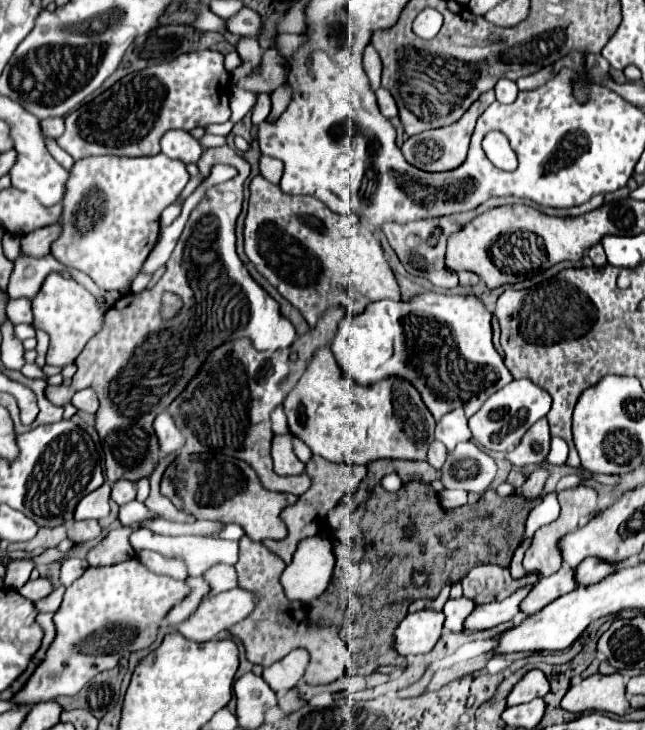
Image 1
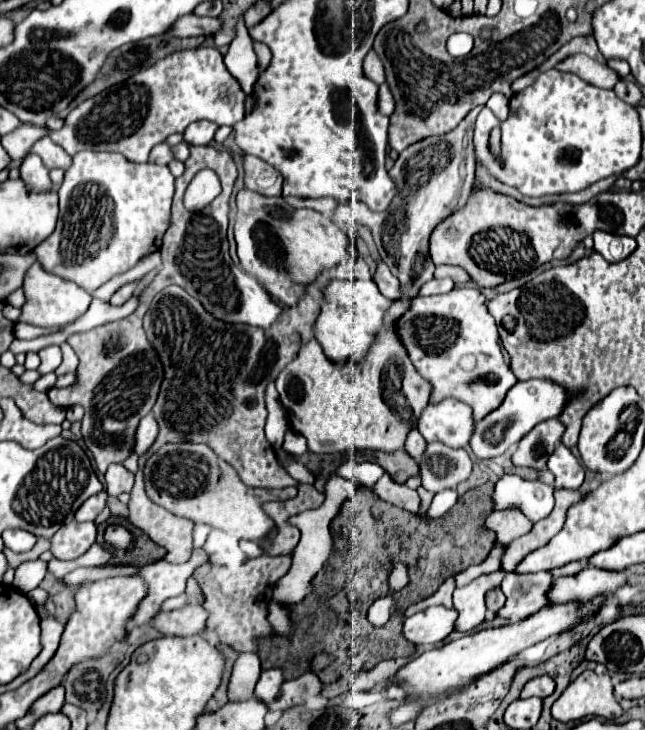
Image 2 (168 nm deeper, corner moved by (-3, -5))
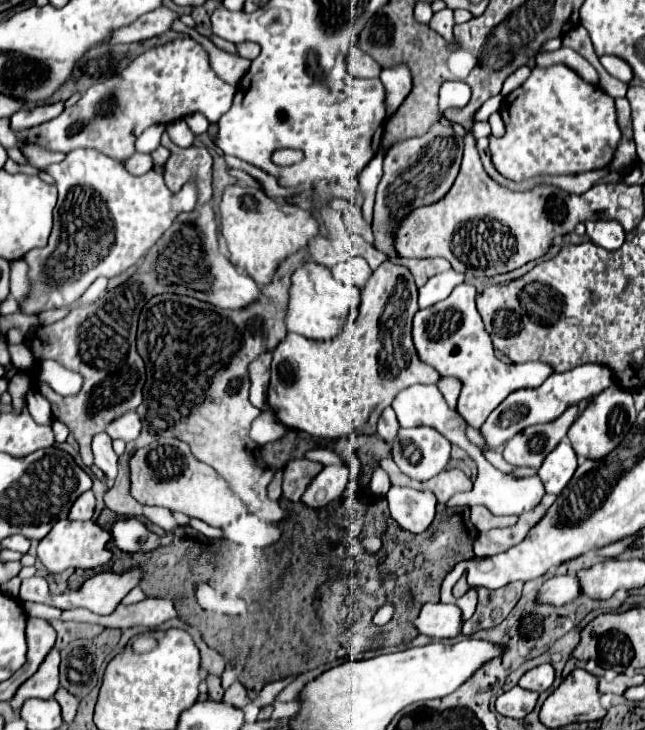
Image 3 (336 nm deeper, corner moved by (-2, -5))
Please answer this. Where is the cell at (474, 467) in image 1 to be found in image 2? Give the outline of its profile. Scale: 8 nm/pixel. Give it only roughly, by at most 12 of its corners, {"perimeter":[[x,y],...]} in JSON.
{"perimeter":[[426,443],[422,487],[456,489],[472,461],[464,449]]}

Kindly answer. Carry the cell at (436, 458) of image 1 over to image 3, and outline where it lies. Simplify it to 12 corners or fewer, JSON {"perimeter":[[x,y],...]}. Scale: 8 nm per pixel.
{"perimeter":[[385,409],[377,435],[387,443],[399,437],[401,425],[393,409]]}

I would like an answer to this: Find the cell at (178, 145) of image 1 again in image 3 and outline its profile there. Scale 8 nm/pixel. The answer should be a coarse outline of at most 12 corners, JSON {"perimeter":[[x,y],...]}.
{"perimeter":[[135,153],[127,159],[125,169],[143,175],[153,169],[149,153]]}

